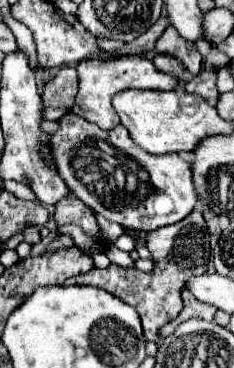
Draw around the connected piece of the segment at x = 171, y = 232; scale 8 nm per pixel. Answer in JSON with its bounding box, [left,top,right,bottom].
[67,211,209,343]

